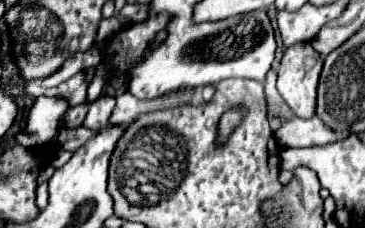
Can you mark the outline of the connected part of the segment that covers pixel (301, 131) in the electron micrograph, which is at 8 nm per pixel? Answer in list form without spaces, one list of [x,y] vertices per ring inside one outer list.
[[[292,117],[292,121],[284,123],[276,131],[276,139],[286,147],[312,147],[312,145],[324,145],[336,139],[346,137],[348,133],[334,133],[332,129],[324,127],[318,117],[312,119],[298,119]]]

